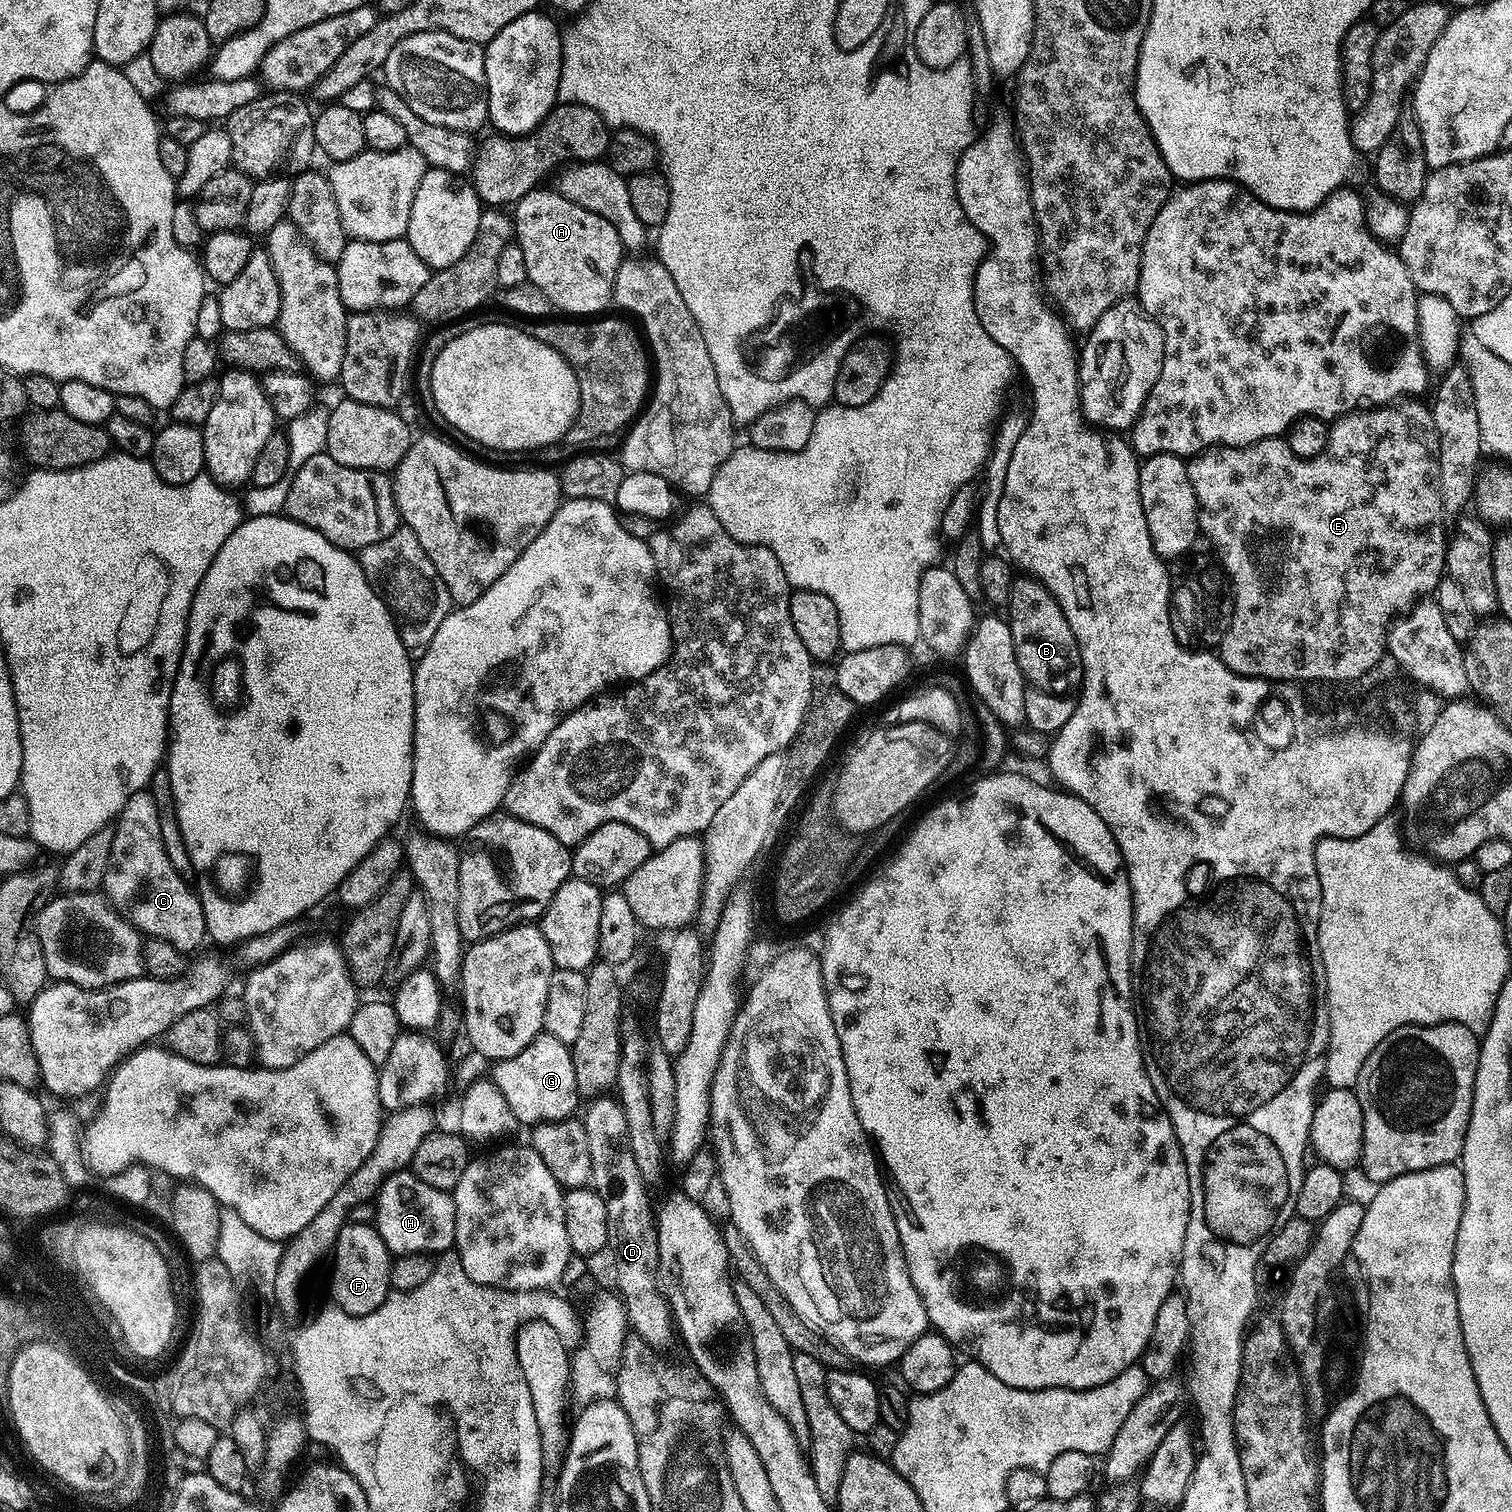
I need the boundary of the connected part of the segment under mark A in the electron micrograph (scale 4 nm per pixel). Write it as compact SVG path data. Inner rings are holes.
M537 186L516 201L514 205L514 240L522 246L522 255L526 257L528 283L538 286L542 294L552 304L557 313L572 318L592 318L603 313L607 304L613 303L612 291L620 264L626 258L626 249L620 240L618 230L598 214L582 210L570 198L562 198L551 187Z

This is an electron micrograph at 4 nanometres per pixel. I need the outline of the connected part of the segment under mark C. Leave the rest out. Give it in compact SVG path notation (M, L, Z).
M145 790L134 794L115 821L114 842L110 846L110 862L106 866L102 892L108 903L145 937L170 942L170 946L185 954L195 953L197 951L195 948L206 940L208 923L200 905L199 895L194 891L193 885L182 879L178 870L174 870L174 866L170 866L166 846L162 846L162 826L158 818L158 806L151 791Z

